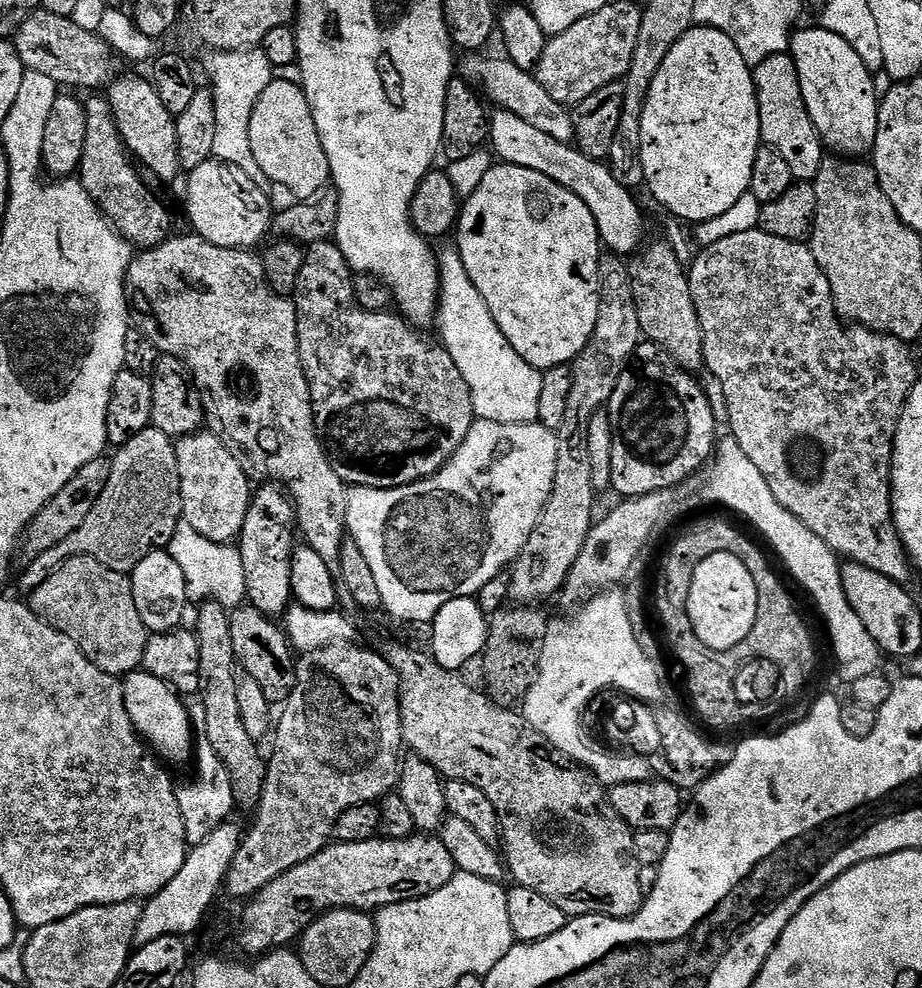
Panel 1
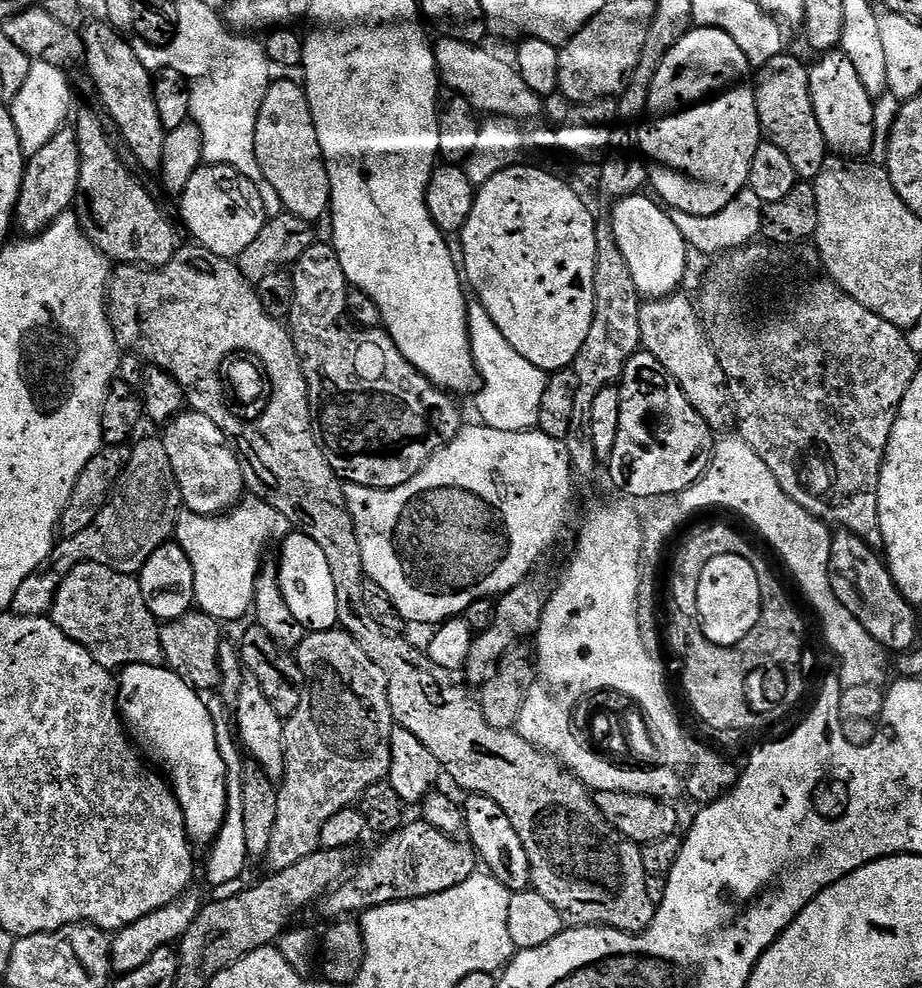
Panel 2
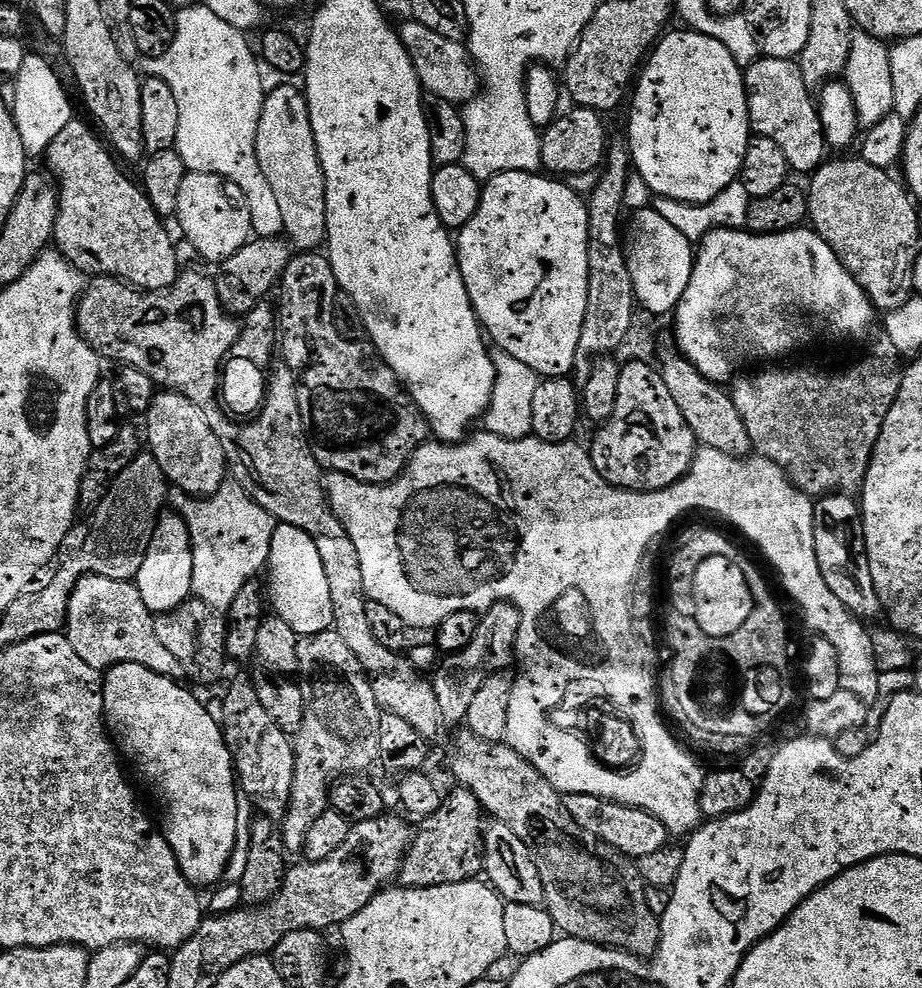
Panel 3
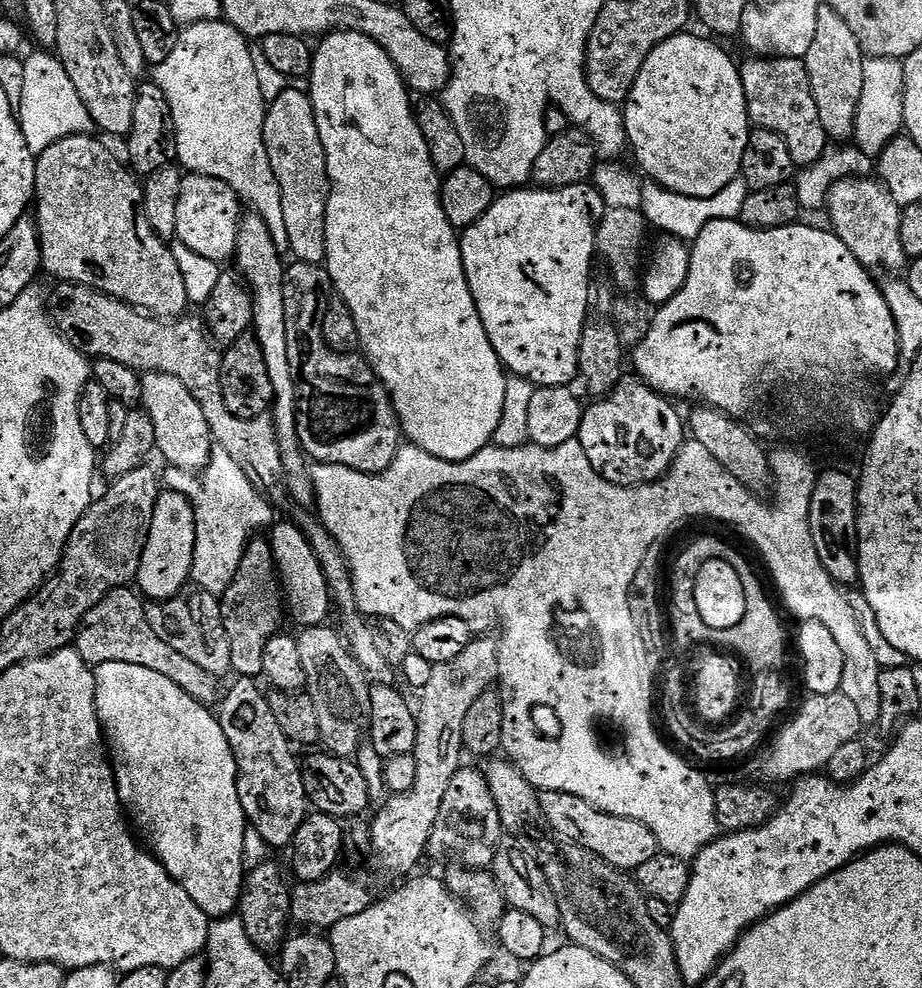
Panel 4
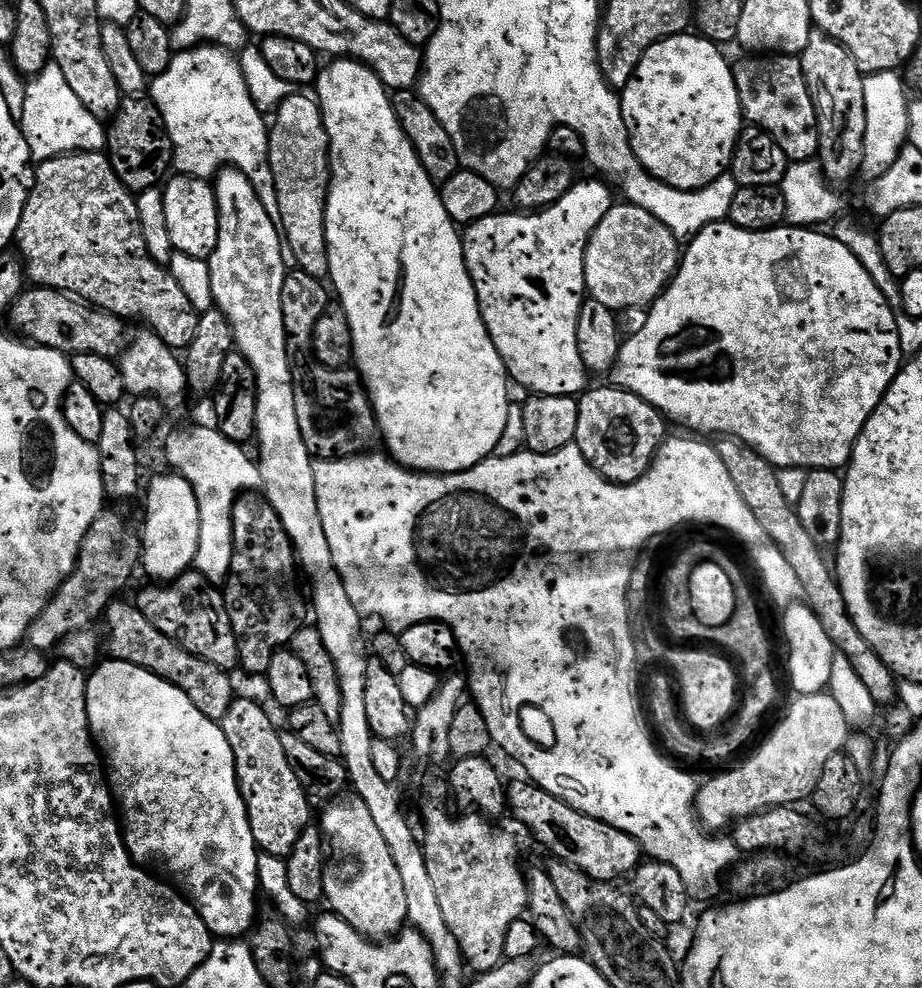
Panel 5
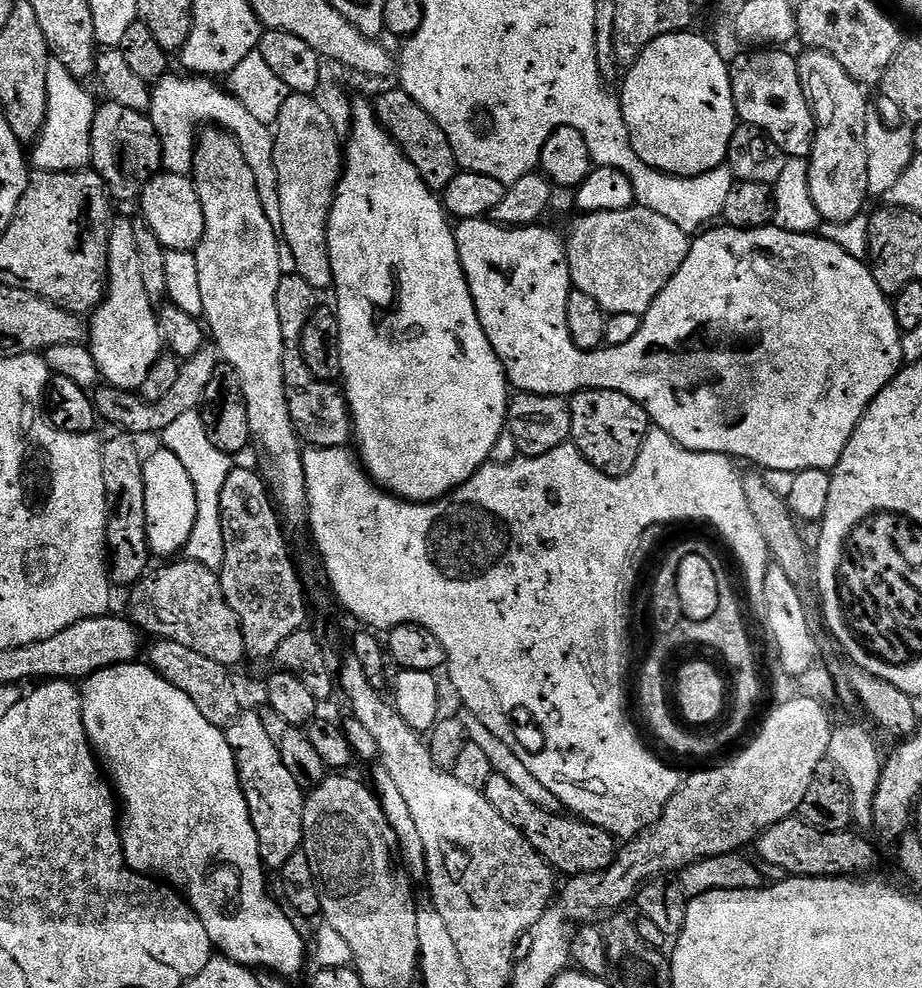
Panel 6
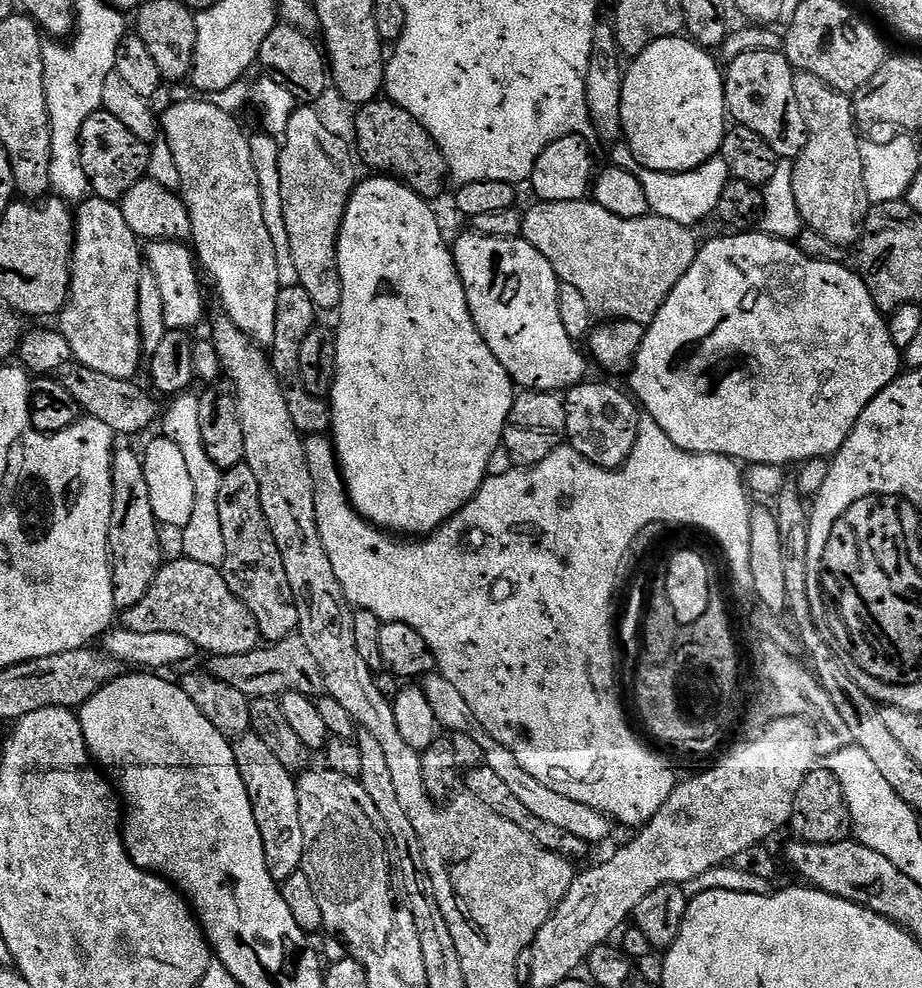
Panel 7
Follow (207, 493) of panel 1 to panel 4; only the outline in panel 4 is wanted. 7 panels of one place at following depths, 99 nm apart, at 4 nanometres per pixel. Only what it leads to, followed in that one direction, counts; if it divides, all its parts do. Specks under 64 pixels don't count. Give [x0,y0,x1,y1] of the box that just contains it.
[142,372,214,472]

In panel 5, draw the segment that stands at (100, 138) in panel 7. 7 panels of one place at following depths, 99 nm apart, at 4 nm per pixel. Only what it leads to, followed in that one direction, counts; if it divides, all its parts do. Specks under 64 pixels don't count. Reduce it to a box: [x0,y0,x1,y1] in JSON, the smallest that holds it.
[106,98,173,194]

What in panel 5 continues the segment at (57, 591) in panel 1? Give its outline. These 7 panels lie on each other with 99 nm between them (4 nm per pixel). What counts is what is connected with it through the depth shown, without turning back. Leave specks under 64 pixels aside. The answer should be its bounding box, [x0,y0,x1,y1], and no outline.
[106,602,238,722]

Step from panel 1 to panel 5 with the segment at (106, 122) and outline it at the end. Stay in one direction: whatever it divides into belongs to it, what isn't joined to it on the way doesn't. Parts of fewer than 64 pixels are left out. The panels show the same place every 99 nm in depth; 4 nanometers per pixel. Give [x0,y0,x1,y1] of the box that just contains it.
[14,151,200,350]

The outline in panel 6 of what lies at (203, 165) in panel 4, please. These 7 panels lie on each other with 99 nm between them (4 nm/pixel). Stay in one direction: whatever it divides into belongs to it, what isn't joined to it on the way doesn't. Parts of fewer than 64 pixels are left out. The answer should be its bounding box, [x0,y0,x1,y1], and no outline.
[162,78,282,221]

